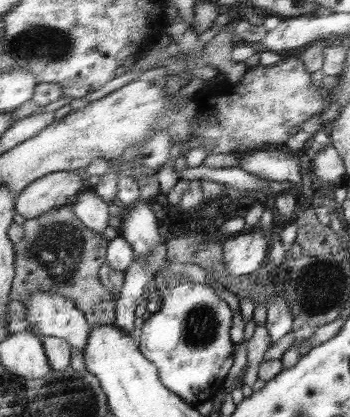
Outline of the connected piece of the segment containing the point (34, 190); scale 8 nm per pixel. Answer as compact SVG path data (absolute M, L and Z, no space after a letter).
M59 171L51 173L30 184L16 197L16 213L27 220L51 212L65 205L71 206L85 189L85 183L78 174Z

